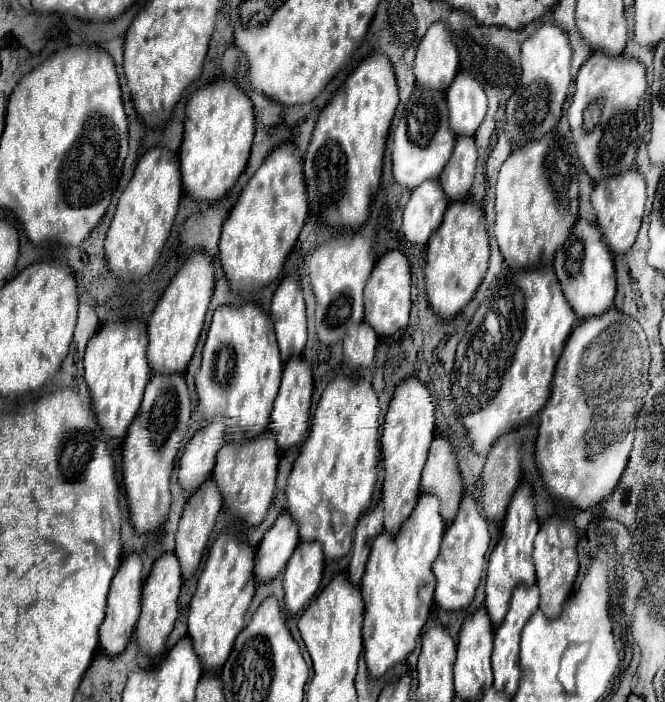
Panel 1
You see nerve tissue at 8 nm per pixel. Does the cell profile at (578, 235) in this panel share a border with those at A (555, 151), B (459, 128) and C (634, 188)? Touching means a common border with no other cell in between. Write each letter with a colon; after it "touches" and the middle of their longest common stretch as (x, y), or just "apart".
A: touches (565, 241)
B: apart
C: touches (604, 239)

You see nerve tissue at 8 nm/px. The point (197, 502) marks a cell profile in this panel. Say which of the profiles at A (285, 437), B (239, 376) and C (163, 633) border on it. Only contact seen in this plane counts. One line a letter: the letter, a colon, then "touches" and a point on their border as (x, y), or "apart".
A: apart
B: apart
C: touches (179, 565)

